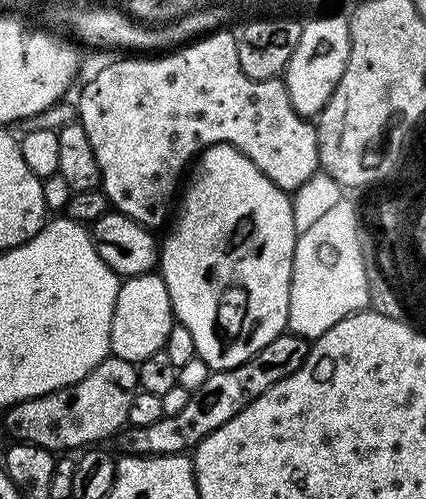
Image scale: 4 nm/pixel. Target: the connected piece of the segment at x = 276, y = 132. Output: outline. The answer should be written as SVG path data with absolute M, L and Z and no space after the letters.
M212 32L166 54L151 54L146 58L119 58L123 60L115 60L108 68L101 69L84 86L79 96L77 120L93 146L99 162L101 187L114 211L125 213L147 228L159 230L172 215L173 208L167 203L175 191L180 191L179 179L187 163L189 168L203 149L211 148L214 144L231 144L238 152L245 153L277 187L288 194L294 193L307 179L320 171L319 133L316 125L301 115L293 102L289 102L287 86L282 79L248 78L245 70L241 70L241 62L237 58L235 36L229 32Z

